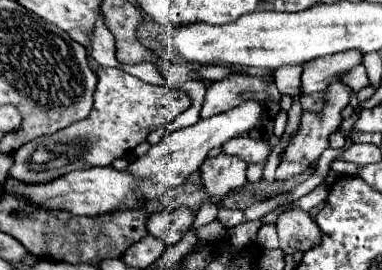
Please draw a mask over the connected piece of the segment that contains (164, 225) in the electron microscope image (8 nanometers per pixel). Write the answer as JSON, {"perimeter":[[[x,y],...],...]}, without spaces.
{"perimeter":[[[177,207],[177,211],[161,211],[149,217],[147,231],[169,247],[179,243],[183,233],[191,229],[195,215],[197,211],[189,211],[189,207]]]}

